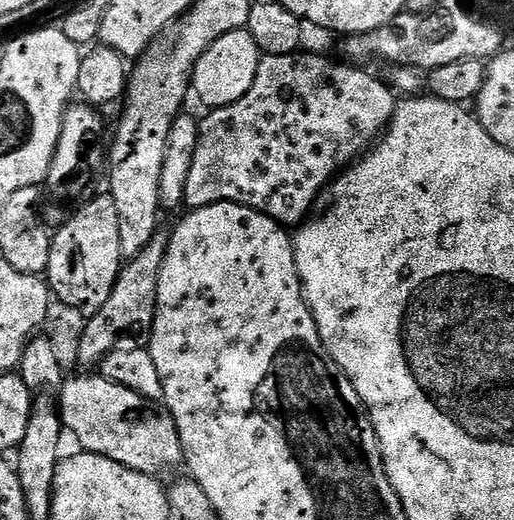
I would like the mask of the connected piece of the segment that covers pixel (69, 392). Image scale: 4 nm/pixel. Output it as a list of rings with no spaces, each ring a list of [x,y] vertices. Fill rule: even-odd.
[[[101,373],[95,375],[79,375],[76,379],[68,378],[57,395],[59,417],[64,428],[75,434],[75,439],[82,450],[97,453],[101,457],[109,457],[109,461],[117,461],[117,465],[125,465],[137,473],[162,476],[162,471],[170,469],[174,463],[183,463],[183,450],[177,433],[177,425],[168,413],[166,406],[156,405],[141,393],[133,393],[133,389],[125,389],[125,385],[117,385],[109,381]]]

